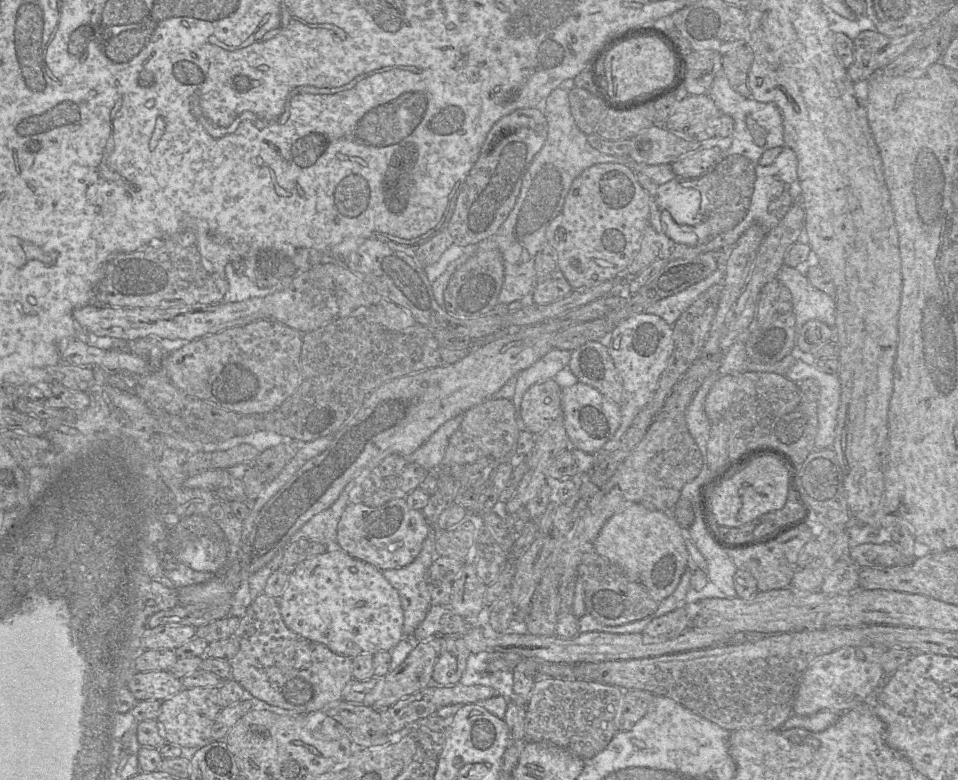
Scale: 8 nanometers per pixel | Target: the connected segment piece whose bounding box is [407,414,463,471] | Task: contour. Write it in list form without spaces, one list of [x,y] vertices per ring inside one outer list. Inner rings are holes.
[[[463,414],[441,425],[416,451],[409,455],[408,463],[421,465],[426,471],[441,468],[449,439],[460,428]]]

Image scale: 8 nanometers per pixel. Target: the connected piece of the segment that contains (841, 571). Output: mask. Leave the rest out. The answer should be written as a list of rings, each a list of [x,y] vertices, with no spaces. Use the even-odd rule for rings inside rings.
[[[849,557],[838,560],[827,574],[820,591],[826,594],[848,594],[857,590],[861,568]]]

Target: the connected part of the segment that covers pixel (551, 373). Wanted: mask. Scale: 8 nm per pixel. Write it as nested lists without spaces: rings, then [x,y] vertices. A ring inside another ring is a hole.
[[[552,348],[533,365],[518,373],[512,402],[517,413],[517,423],[520,427],[520,432],[525,429],[520,416],[521,401],[525,392],[538,382],[554,379],[560,370],[568,366],[570,358],[571,351]]]

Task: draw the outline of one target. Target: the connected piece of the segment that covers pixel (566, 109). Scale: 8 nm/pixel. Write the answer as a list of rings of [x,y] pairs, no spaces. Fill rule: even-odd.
[[[557,87],[535,108],[542,111],[547,119],[546,141],[532,159],[524,175],[517,201],[498,230],[478,243],[465,246],[464,254],[451,262],[444,273],[431,284],[435,300],[443,309],[444,292],[454,272],[471,255],[484,249],[497,249],[502,256],[504,281],[498,298],[499,303],[508,305],[532,293],[536,284],[535,258],[541,245],[546,241],[547,227],[561,211],[574,179],[592,165],[606,162],[623,164],[635,172],[642,172],[658,185],[676,177],[671,164],[646,165],[635,162],[629,156],[612,156],[592,147],[587,140],[587,135],[575,122],[571,113],[568,90],[565,88]]]

